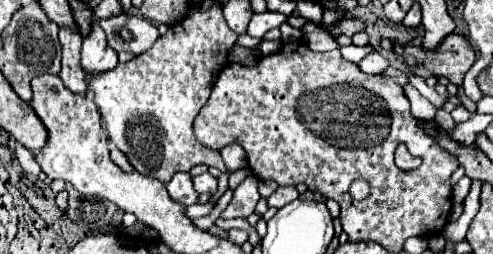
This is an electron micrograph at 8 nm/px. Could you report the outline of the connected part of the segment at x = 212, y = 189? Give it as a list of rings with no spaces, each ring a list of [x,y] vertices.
[[[209,172],[201,174],[201,176],[195,176],[193,178],[193,186],[195,190],[201,194],[201,192],[207,192],[207,194],[215,194],[217,192],[217,178],[213,178]]]

